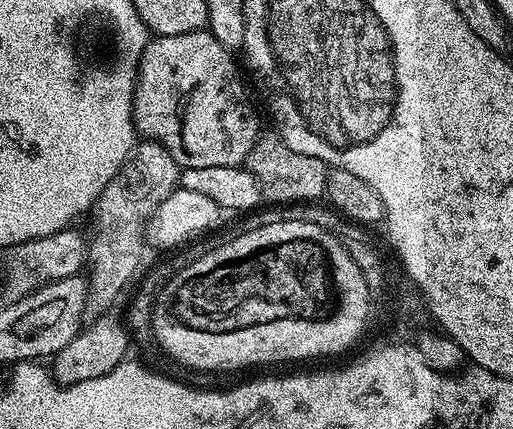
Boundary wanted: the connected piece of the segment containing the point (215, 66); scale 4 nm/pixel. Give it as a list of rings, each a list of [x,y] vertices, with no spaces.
[[[211,31],[187,32],[173,36],[156,36],[149,39],[140,55],[140,66],[136,73],[136,92],[132,95],[132,118],[136,125],[137,133],[149,141],[156,141],[168,152],[172,153],[173,160],[181,169],[197,168],[198,166],[240,166],[247,161],[250,150],[262,135],[260,120],[252,109],[252,104],[244,100],[244,84],[240,81],[240,72],[236,69],[236,60],[223,48],[221,41]]]

